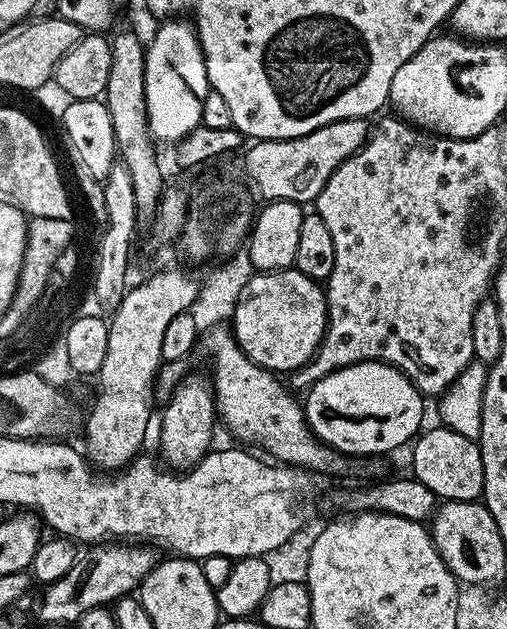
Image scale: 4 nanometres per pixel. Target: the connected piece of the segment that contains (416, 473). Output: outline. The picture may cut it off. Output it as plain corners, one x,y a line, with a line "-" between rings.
436,425
436,427
430,428
429,431
427,429
421,430
415,436
411,447
411,474
418,481
422,481
422,485
426,485
426,489
434,492
437,500
457,499
458,501
471,503
483,496
484,470
482,469
480,445
477,440
467,439
448,427

